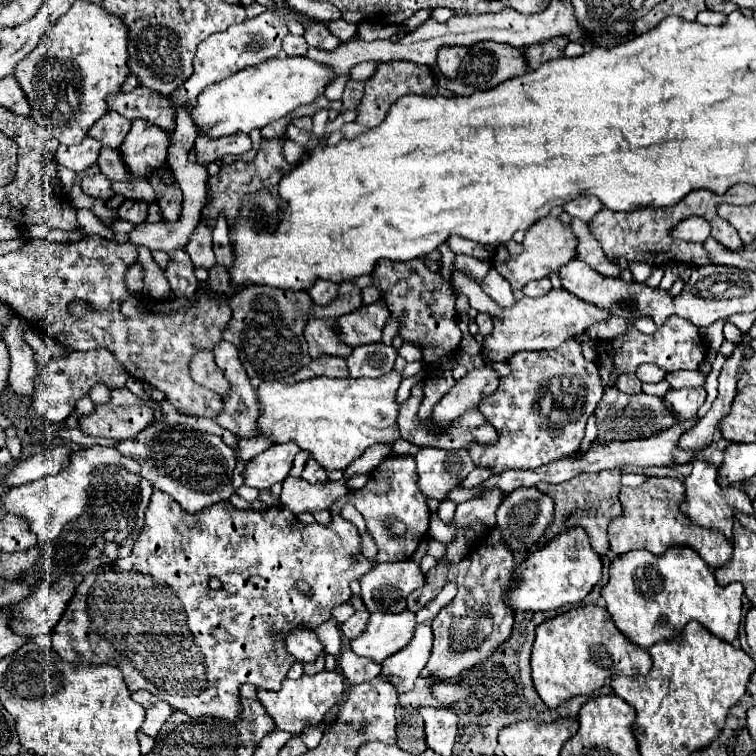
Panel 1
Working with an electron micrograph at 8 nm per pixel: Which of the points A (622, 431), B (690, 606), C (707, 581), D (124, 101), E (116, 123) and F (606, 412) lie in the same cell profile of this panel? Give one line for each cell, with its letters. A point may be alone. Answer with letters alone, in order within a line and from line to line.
A F
B C
D
E

